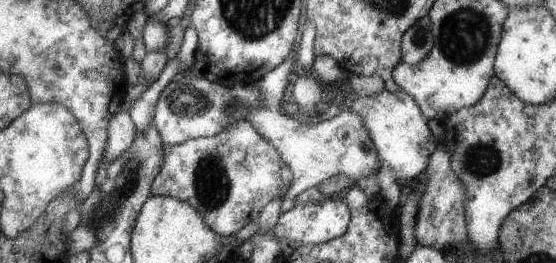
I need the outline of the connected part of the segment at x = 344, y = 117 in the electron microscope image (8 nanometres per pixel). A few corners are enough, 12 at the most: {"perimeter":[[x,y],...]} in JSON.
{"perimeter":[[350,108],[325,122],[281,109],[245,120],[293,173],[281,213],[331,176],[357,185],[384,165]]}

